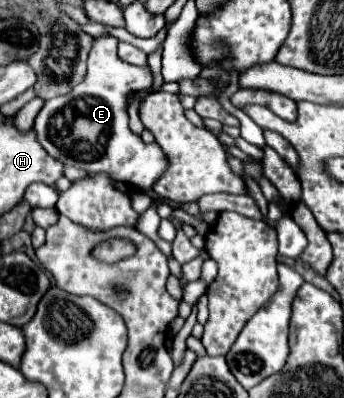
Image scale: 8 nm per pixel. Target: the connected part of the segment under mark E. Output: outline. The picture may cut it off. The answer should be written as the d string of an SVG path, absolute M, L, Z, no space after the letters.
M111 35L95 37L87 61L87 75L83 83L75 85L69 95L45 101L35 117L33 129L39 145L57 161L79 167L87 173L103 171L125 185L151 189L167 163L157 143L145 145L139 135L131 133L125 111L125 97L153 85L149 65L135 67L119 59L117 39Z

